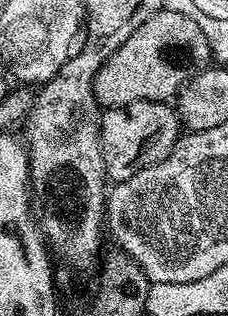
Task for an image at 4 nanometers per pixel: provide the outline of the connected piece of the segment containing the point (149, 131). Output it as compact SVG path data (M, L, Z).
M137 101L107 108L103 112L100 127L100 147L107 178L114 183L132 179L136 171L152 163L160 163L160 159L174 150L179 136L180 118L173 104L164 101Z

